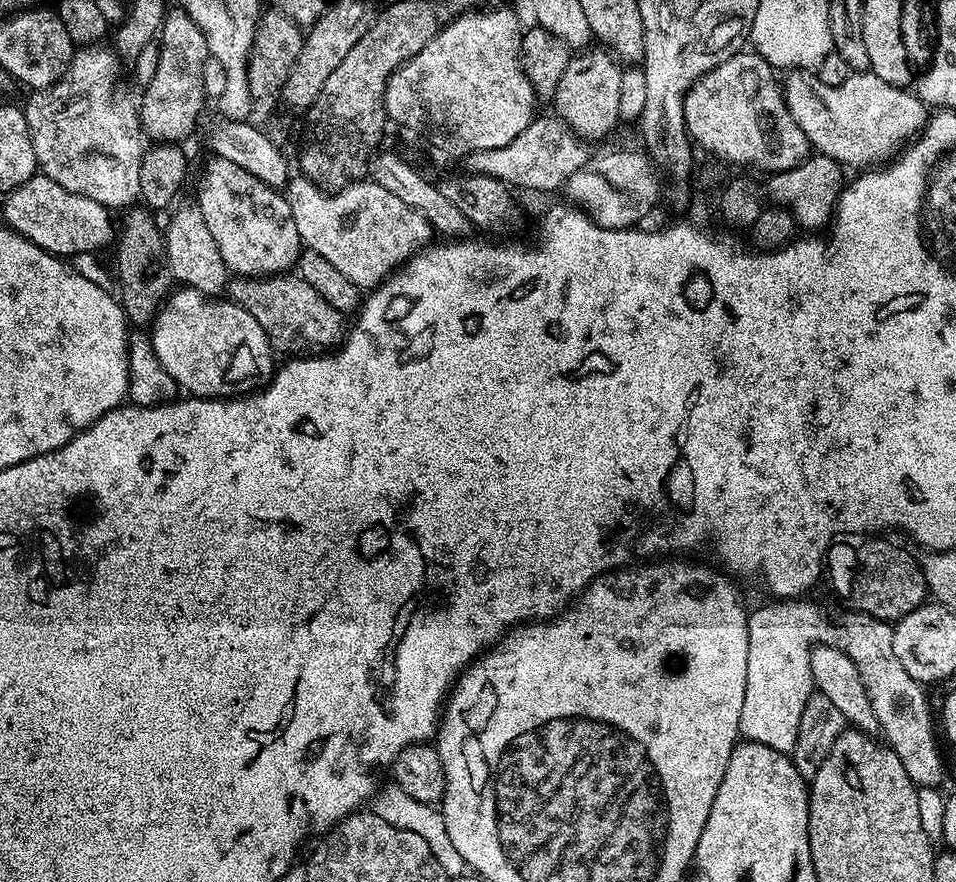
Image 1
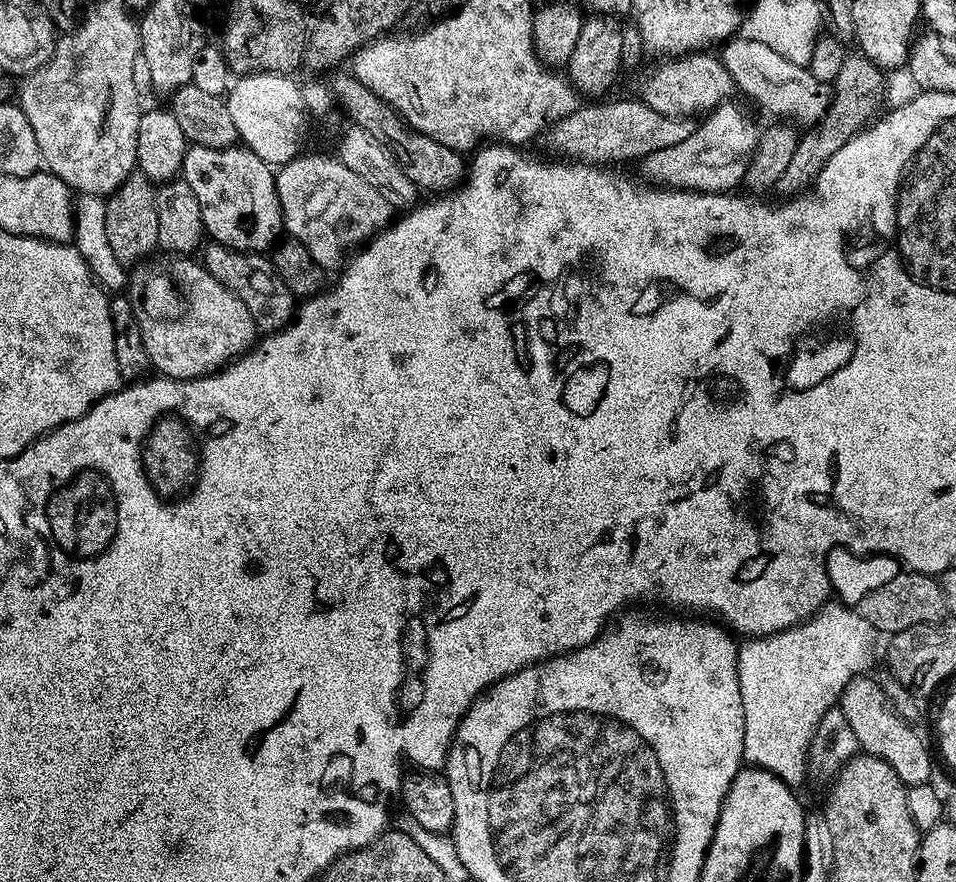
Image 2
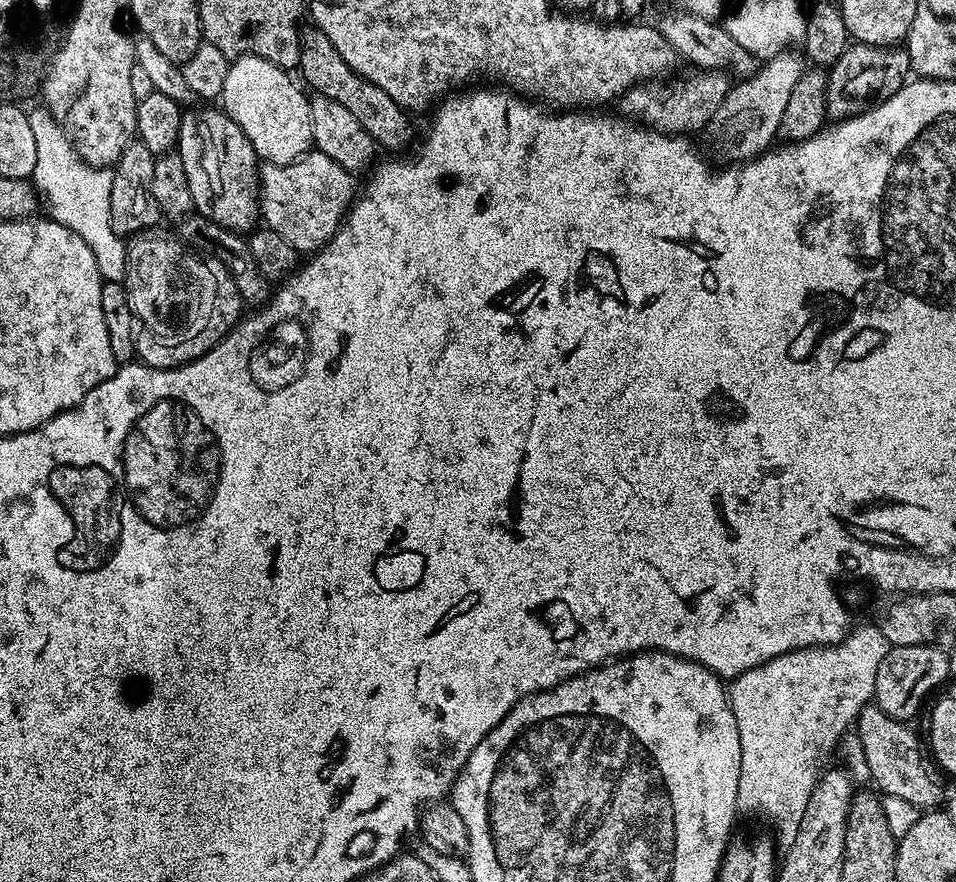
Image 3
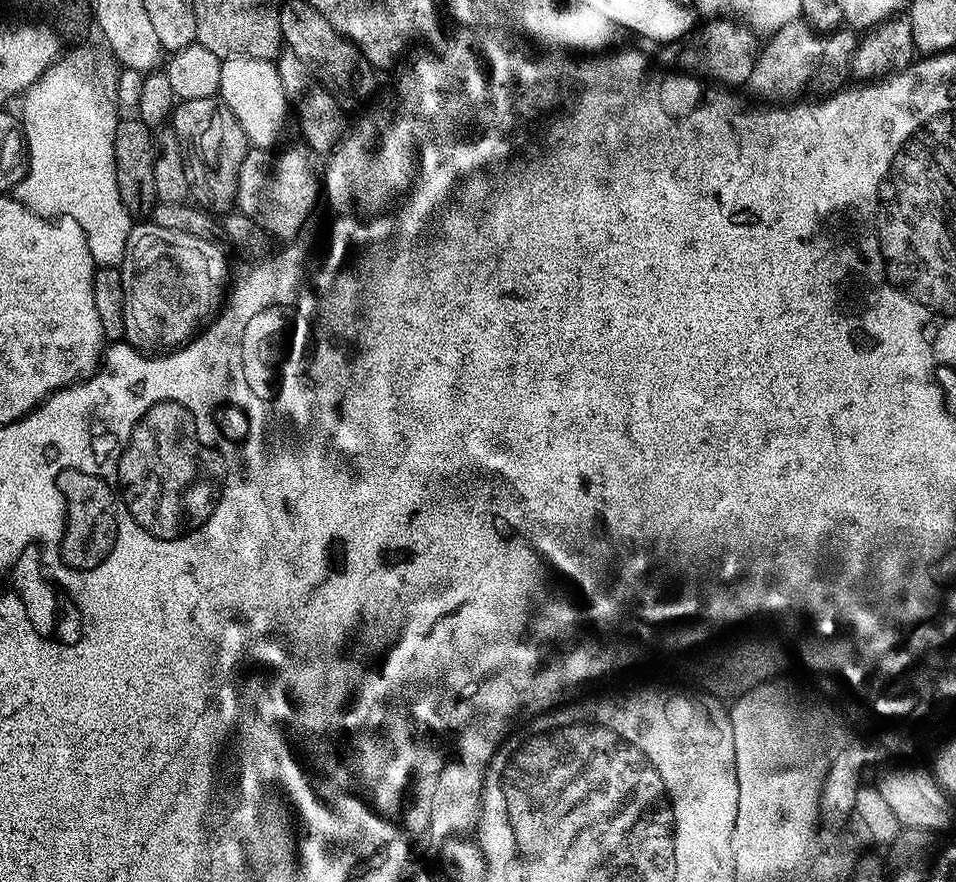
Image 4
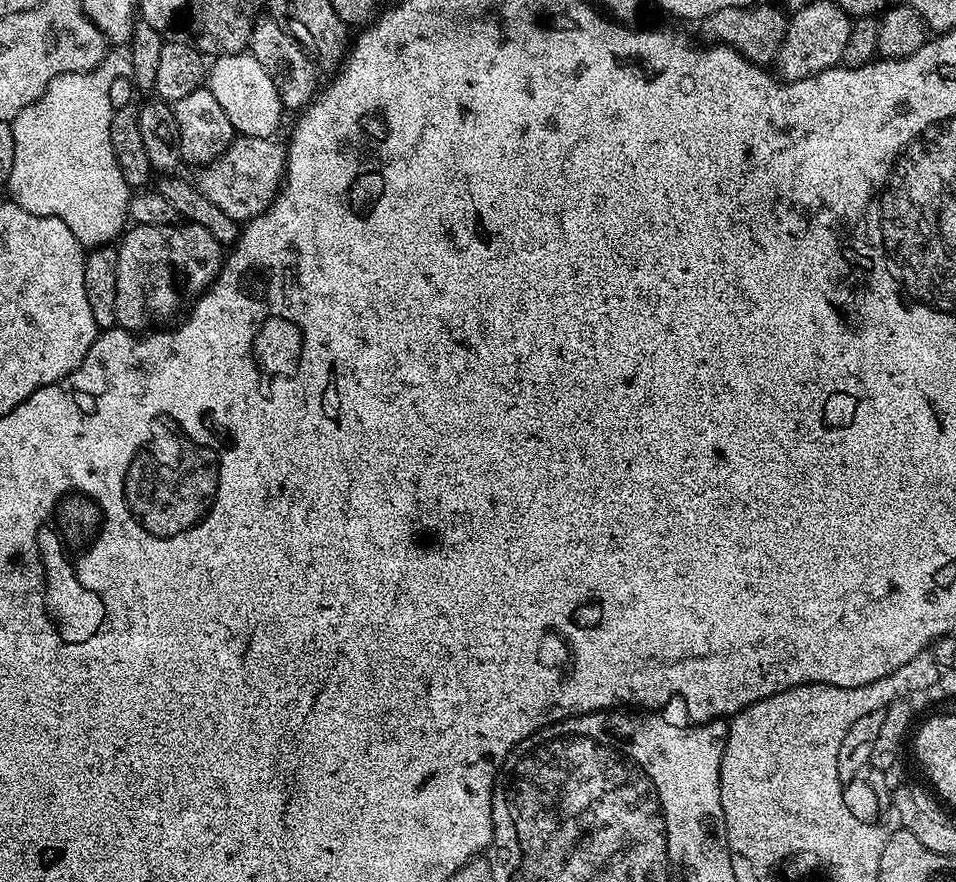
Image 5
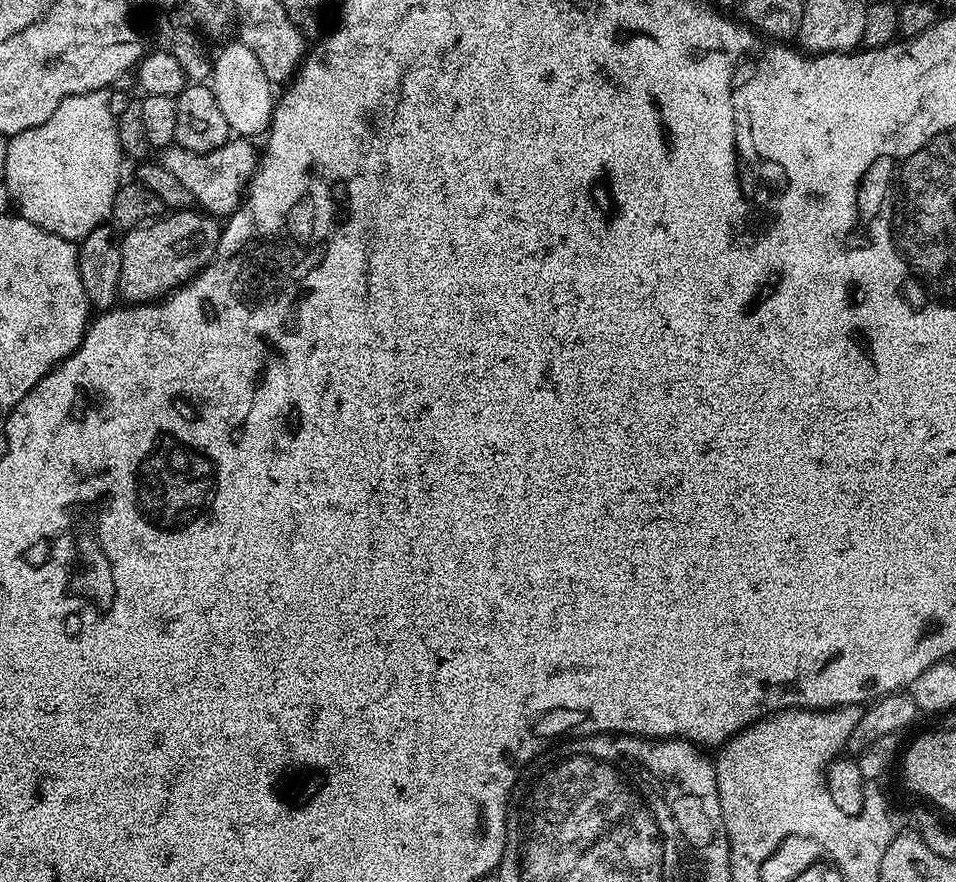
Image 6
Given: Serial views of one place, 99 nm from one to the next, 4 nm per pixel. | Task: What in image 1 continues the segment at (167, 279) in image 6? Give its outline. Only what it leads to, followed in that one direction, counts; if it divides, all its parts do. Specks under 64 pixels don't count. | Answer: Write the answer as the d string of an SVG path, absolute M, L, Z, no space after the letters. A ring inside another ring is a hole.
M177 287L160 305L150 325L150 339L166 374L174 378L177 389L185 388L192 398L246 396L272 378L274 350L266 338L266 330L258 326L250 310L228 298L210 302L198 290Z

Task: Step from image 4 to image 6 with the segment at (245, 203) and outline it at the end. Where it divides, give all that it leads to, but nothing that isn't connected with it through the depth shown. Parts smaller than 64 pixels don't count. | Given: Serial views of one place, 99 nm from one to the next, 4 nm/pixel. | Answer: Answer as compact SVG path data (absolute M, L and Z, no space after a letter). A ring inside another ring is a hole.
M229 138L218 150L188 152L179 146L169 146L159 153L158 163L186 190L190 190L193 201L203 211L217 217L227 218L240 207L258 167L258 148L251 139Z

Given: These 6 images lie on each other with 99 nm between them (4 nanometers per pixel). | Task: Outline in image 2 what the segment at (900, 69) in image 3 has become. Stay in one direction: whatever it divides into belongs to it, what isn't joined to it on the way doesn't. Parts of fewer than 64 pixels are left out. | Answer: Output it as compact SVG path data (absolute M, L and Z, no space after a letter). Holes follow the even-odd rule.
M861 53L845 55L842 74L838 74L838 78L834 81L832 103L824 111L824 117L817 121L811 130L801 135L798 146L794 146L794 154L782 178L778 178L775 191L781 192L781 197L791 198L811 189L822 166L826 166L826 162L830 162L830 158L834 158L834 154L838 154L838 150L846 146L849 138L855 136L873 119L872 114L884 100L884 76L885 73L881 68Z

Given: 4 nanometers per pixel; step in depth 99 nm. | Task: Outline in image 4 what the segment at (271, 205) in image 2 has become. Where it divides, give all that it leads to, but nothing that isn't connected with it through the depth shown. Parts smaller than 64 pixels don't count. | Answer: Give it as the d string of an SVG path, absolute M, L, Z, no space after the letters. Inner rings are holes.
M211 96L177 103L170 116L170 124L176 129L184 147L188 191L195 203L216 214L229 211L234 204L236 172L250 147L242 126L238 126L238 118L234 118L223 100Z

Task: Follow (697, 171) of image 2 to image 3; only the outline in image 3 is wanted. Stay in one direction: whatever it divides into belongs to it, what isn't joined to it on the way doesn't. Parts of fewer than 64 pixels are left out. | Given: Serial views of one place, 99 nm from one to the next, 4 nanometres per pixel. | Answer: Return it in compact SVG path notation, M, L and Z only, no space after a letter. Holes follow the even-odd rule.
M792 50L779 52L777 56L765 59L751 76L737 79L729 87L726 98L722 98L722 106L718 106L718 114L714 114L710 125L712 140L728 159L725 161L750 160L773 147L780 131L786 102L790 102L790 94L794 94L794 86L806 67L805 61L794 53Z

